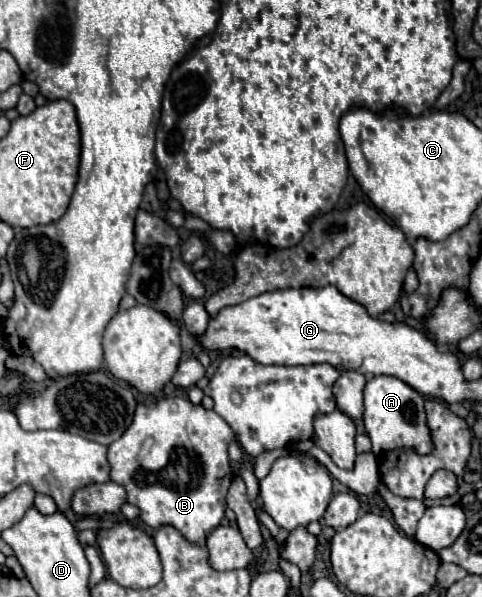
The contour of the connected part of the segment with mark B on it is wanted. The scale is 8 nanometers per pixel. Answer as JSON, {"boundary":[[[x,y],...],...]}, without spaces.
{"boundary":[[[160,398],[154,404],[138,404],[130,428],[108,446],[110,478],[124,486],[128,502],[140,508],[140,520],[152,528],[174,526],[188,542],[202,546],[206,536],[220,524],[226,510],[226,494],[232,482],[228,444],[234,440],[232,428],[214,410],[204,410],[188,398]]]}

